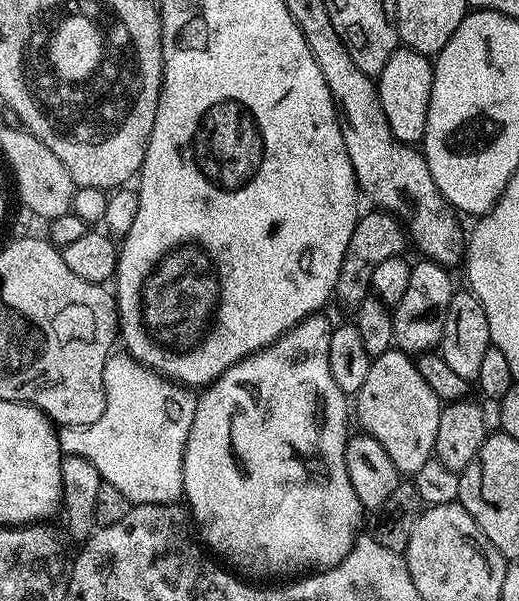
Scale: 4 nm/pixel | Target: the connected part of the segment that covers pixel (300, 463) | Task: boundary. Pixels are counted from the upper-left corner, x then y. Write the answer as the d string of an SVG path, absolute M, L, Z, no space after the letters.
M324 313L309 315L299 326L292 327L287 334L280 336L269 347L264 347L263 350L249 356L241 363L236 363L230 370L220 375L215 382L208 385L196 401L194 421L190 427L190 437L186 441L184 450L183 498L186 500L198 535L198 530L200 530L199 538L202 540L203 546L209 552L219 556L229 568L235 569L241 576L251 577L256 581L272 581L275 580L272 579L275 575L296 577L301 573L326 571L329 567L338 565L342 561L342 557L346 557L353 540L361 530L362 508L358 501L358 493L354 493L354 485L350 485L350 477L346 473L346 457L344 456L350 438L350 430L348 431L350 399L342 389L338 389L338 385L330 373L330 337L333 324L328 323L326 316L327 314Z

